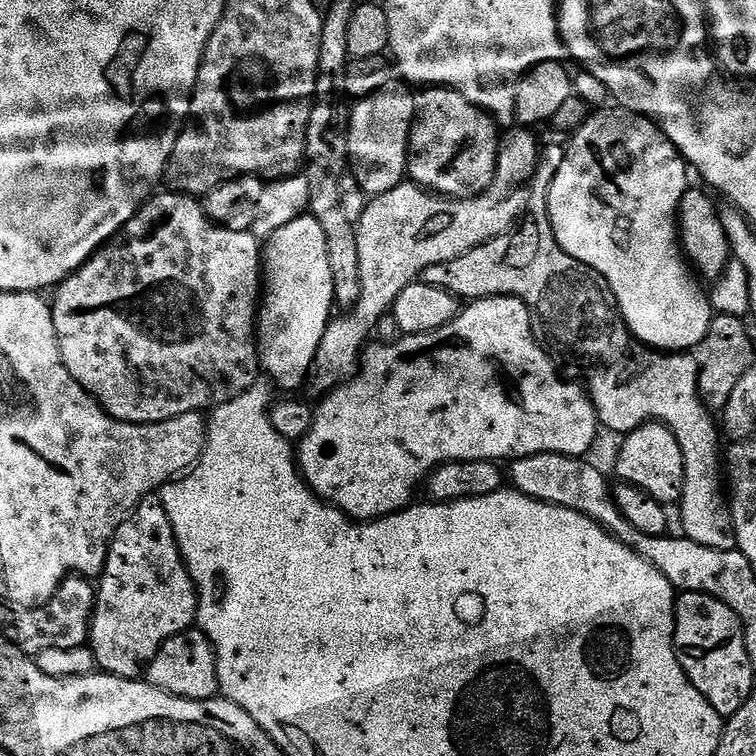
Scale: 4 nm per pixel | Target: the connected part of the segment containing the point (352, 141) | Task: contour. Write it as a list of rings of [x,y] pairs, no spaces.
[[[390,82],[374,94],[355,101],[348,118],[348,163],[350,174],[365,196],[381,196],[408,176],[408,143],[416,117],[417,93],[407,83]]]

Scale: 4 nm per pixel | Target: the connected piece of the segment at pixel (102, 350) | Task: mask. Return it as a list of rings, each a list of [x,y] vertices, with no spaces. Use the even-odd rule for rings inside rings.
[[[171,190],[157,191],[148,201],[141,206],[134,214],[134,218],[130,218],[130,222],[126,222],[126,226],[117,236],[112,237],[108,243],[103,244],[101,248],[94,253],[94,255],[86,261],[85,264],[79,268],[72,276],[68,276],[55,289],[54,295],[51,297],[50,303],[52,305],[52,317],[54,318],[54,330],[58,334],[58,346],[62,354],[62,362],[66,366],[66,370],[70,370],[70,374],[79,384],[84,387],[89,394],[91,394],[97,402],[100,403],[101,408],[112,417],[113,420],[121,420],[127,424],[161,424],[167,420],[178,418],[182,414],[190,414],[191,412],[198,412],[201,414],[207,413],[209,410],[219,408],[221,404],[230,402],[234,398],[238,398],[238,394],[249,391],[252,385],[257,383],[259,372],[262,372],[262,356],[258,351],[256,353],[256,304],[261,303],[262,300],[262,244],[257,237],[253,236],[251,232],[235,232],[229,228],[224,228],[221,224],[216,224],[207,214],[204,213],[204,205],[195,196],[183,196],[180,192],[173,192]]]

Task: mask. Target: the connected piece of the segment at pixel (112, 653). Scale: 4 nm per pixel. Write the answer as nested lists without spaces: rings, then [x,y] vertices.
[[[149,498],[131,512],[118,526],[104,570],[98,577],[96,608],[92,612],[90,647],[96,667],[101,673],[134,680],[145,675],[149,662],[167,640],[188,631],[196,624],[196,584],[184,565],[180,547],[164,504],[159,498]]]

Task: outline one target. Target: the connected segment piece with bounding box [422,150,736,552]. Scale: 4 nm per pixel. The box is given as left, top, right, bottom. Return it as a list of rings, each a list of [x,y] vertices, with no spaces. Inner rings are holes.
[[[541,151],[540,167],[532,179],[528,210],[520,217],[516,227],[462,254],[462,258],[430,266],[424,271],[423,283],[438,286],[464,302],[484,300],[487,296],[516,296],[523,300],[532,316],[532,335],[552,357],[552,363],[569,377],[579,378],[587,385],[587,393],[592,399],[601,429],[609,428],[612,432],[627,434],[644,424],[655,422],[666,425],[674,438],[678,438],[678,446],[682,446],[684,455],[684,494],[678,501],[683,535],[710,550],[733,551],[736,548],[736,531],[732,529],[732,509],[722,483],[722,432],[717,421],[716,424],[712,421],[713,413],[700,395],[699,359],[684,350],[657,350],[640,343],[628,331],[606,278],[562,250],[548,217],[548,191],[563,161],[563,151]],[[603,376],[604,388],[596,388]]]

